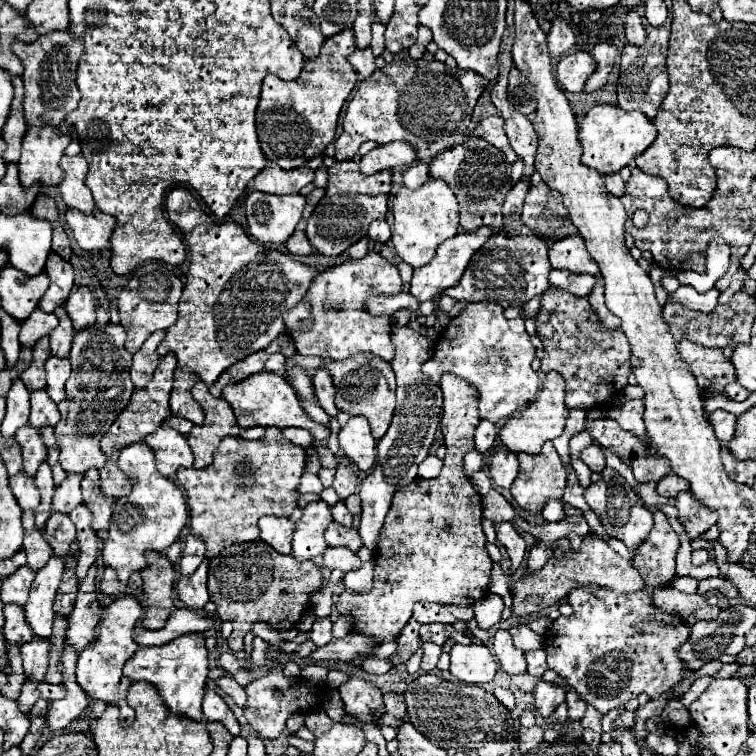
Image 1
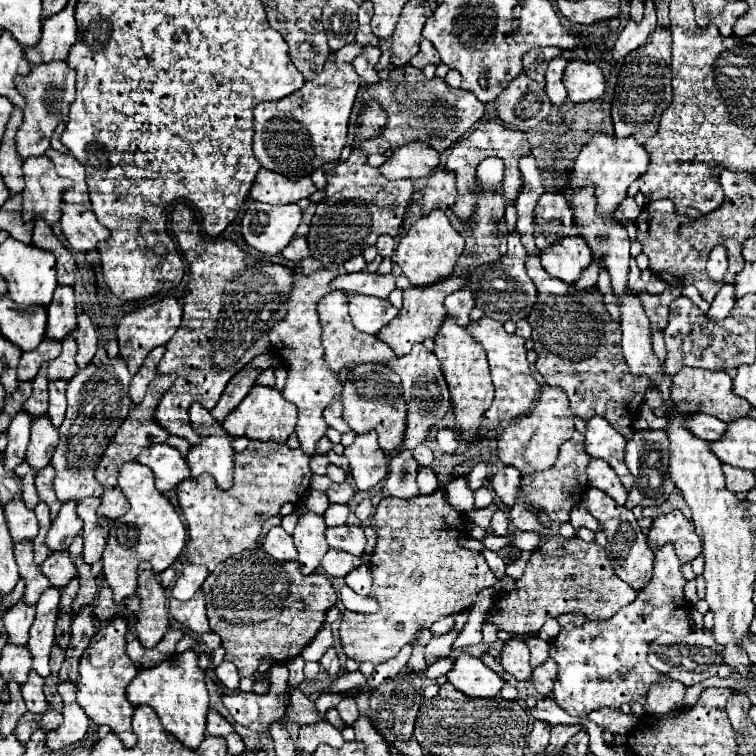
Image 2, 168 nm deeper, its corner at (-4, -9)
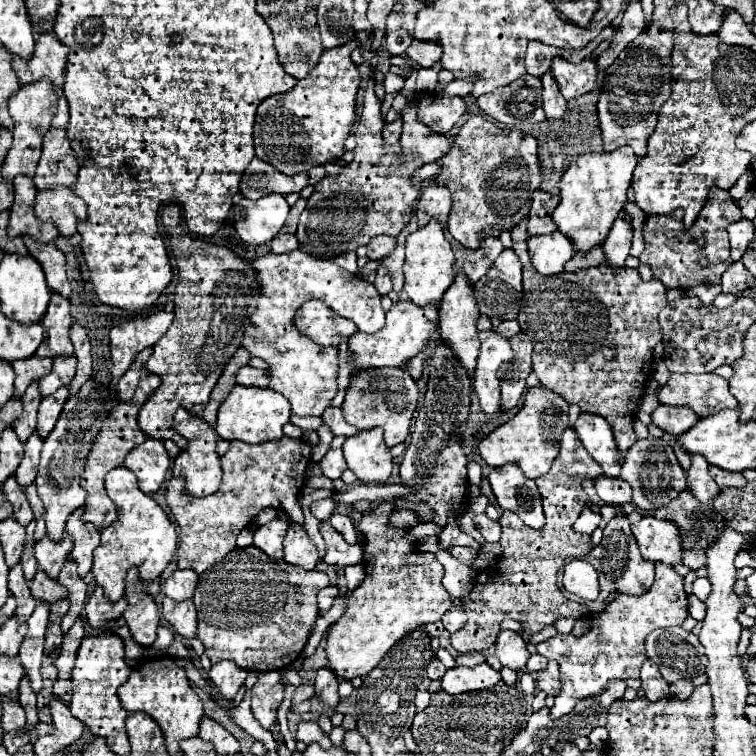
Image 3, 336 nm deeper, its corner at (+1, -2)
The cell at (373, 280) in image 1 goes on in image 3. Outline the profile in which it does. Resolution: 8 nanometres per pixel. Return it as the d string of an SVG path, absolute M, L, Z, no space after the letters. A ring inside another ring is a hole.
M308 300L296 312L296 326L320 346L338 348L352 334L358 332L356 324L338 316L322 300Z

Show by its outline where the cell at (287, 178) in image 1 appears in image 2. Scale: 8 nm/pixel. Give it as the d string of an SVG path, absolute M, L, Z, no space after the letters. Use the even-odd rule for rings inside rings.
M259 169L249 195L261 203L281 205L281 203L297 203L299 199L305 199L315 191L317 187L313 185L311 177L289 179L267 169Z

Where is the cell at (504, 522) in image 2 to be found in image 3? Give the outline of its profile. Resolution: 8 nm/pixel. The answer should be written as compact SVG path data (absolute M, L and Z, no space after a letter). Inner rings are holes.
M476 514L474 524L488 542L498 542L500 540L500 524L496 520L490 520L486 514Z

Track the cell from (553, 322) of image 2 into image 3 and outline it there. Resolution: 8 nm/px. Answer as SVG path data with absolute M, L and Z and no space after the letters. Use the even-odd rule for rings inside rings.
M528 216L522 218L520 226L514 226L512 230L512 248L516 252L516 256L522 258L522 276L524 276L524 298L522 298L522 306L520 306L520 312L518 312L518 322L520 322L520 328L522 332L530 338L530 342L534 344L534 356L532 356L532 362L534 362L534 372L538 376L538 380L550 388L552 392L560 394L568 404L578 404L584 412L592 412L592 414L600 414L604 416L612 430L614 430L614 436L616 436L616 442L618 442L618 450L620 450L620 458L624 458L626 450L636 442L636 434L632 430L632 424L634 424L634 418L636 418L636 410L638 410L638 402L640 402L640 396L644 394L644 388L646 388L646 382L650 380L652 376L652 350L654 346L662 340L662 332L660 332L660 324L658 324L658 314L660 310L668 304L666 300L666 286L660 282L660 280L650 280L650 282L642 282L638 270L634 268L622 268L618 272L614 270L606 270L606 266L596 266L596 268L588 268L588 270L578 270L578 272L562 272L562 274L554 274L554 276L544 276L544 274L538 274L534 270L534 266L530 266L528 260L524 260L526 256L526 240L528 240L528 234L526 234L526 222L528 222Z

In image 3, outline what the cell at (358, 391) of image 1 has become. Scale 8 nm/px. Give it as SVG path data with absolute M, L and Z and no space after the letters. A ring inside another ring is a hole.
M362 368L350 376L350 386L342 404L342 412L348 424L358 430L370 430L380 426L384 430L384 442L388 448L400 444L408 436L410 420L416 408L418 388L412 376L404 368Z

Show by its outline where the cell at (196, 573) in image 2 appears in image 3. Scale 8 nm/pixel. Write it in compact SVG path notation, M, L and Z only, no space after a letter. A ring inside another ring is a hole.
M190 568L176 570L166 582L164 582L164 594L172 600L188 600L194 594L198 582L198 574Z

